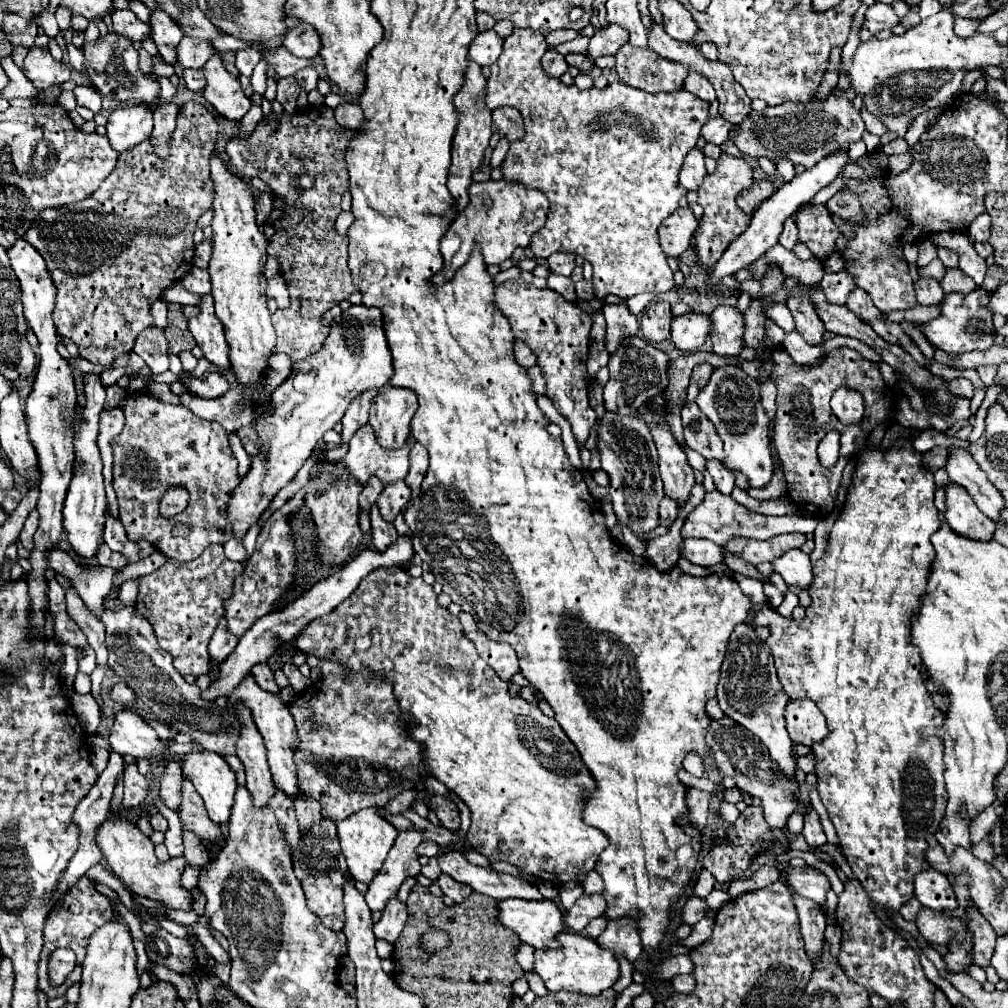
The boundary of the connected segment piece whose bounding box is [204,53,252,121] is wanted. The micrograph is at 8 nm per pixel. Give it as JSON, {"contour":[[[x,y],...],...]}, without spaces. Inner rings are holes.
{"contour":[[[216,53],[206,65],[206,87],[204,87],[204,97],[206,101],[224,117],[230,121],[240,121],[248,109],[252,107],[252,101],[244,95],[240,81],[230,75],[224,65],[220,53]]]}

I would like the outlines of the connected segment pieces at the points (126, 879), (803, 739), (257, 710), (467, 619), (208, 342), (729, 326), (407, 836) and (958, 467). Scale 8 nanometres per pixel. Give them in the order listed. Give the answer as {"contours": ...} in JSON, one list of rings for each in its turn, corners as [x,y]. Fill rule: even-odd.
{"contours":[[[[108,813],[106,821],[102,823],[102,827],[98,829],[96,835],[96,843],[104,853],[106,865],[110,867],[110,871],[136,895],[140,897],[148,897],[154,901],[160,901],[164,907],[168,909],[178,909],[178,911],[190,911],[190,891],[186,891],[180,883],[180,875],[184,871],[186,859],[184,857],[176,857],[170,859],[166,863],[160,863],[154,855],[154,845],[152,841],[138,831],[138,827],[134,823],[128,823],[126,817],[114,817],[112,813]]],[[[810,699],[790,701],[786,705],[784,719],[794,745],[800,743],[800,745],[812,747],[812,743],[818,743],[828,735],[824,715],[816,707],[816,703],[812,703]]],[[[248,675],[228,697],[228,705],[232,707],[236,701],[242,701],[244,705],[248,705],[252,709],[252,719],[260,731],[260,735],[264,737],[266,749],[268,749],[268,767],[272,771],[272,781],[276,783],[276,787],[280,791],[284,791],[288,797],[296,797],[300,793],[298,789],[298,779],[296,779],[296,763],[294,763],[294,751],[300,743],[300,739],[296,739],[296,727],[294,727],[294,719],[290,715],[288,705],[278,699],[276,695],[264,691],[258,687],[256,679],[252,675]]],[[[460,613],[458,619],[460,619],[460,625],[462,625],[464,635],[476,645],[478,655],[496,671],[496,675],[500,679],[504,679],[508,683],[516,673],[520,673],[518,657],[516,657],[514,649],[508,643],[498,643],[498,641],[488,639],[478,629],[476,621],[472,619],[472,615],[468,615],[468,613]]],[[[204,295],[200,305],[200,315],[190,319],[190,333],[196,339],[196,345],[202,349],[204,357],[214,363],[218,369],[228,369],[228,343],[224,339],[224,327],[220,319],[214,315],[214,299],[212,295]]],[[[720,305],[712,311],[712,351],[718,355],[740,355],[744,347],[744,317],[736,307]]],[[[400,831],[394,847],[390,849],[382,871],[374,877],[372,885],[368,887],[366,893],[366,903],[370,911],[380,911],[386,907],[388,899],[392,899],[400,885],[408,877],[420,875],[420,857],[416,853],[416,847],[422,843],[422,833],[420,831]]],[[[950,447],[950,451],[952,455],[946,465],[950,479],[968,491],[968,495],[974,499],[974,503],[980,507],[984,515],[998,523],[1000,513],[1004,509],[1004,499],[1000,491],[988,481],[984,471],[976,465],[976,461],[966,449]]]]}

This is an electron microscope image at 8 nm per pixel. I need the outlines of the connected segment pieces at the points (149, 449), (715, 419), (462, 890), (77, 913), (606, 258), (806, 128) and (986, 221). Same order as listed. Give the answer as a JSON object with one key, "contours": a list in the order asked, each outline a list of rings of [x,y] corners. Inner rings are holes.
{"contours":[[[[148,391],[126,395],[118,407],[122,407],[126,423],[122,433],[110,443],[114,453],[112,475],[120,521],[128,539],[144,539],[162,555],[176,561],[196,559],[208,545],[224,545],[232,539],[232,527],[224,519],[224,507],[228,507],[228,495],[232,495],[240,477],[236,471],[238,461],[224,427],[196,417],[186,407],[160,401]],[[172,485],[184,487],[190,493],[190,501],[182,513],[164,517],[158,505],[166,487]]],[[[738,365],[718,367],[714,369],[708,385],[696,397],[696,405],[714,423],[720,439],[724,441],[726,467],[744,473],[752,487],[764,487],[774,475],[774,465],[770,455],[770,419],[760,403],[758,381],[746,375]]],[[[440,875],[438,885],[442,887],[444,895],[448,895],[454,903],[464,903],[464,901],[470,897],[470,893],[472,893],[472,887],[464,885],[464,883],[456,883],[456,881],[450,879],[448,875]]],[[[80,877],[64,895],[62,905],[56,907],[56,911],[48,913],[48,919],[44,923],[44,949],[42,949],[42,957],[40,957],[40,965],[38,965],[38,989],[42,993],[46,993],[48,999],[52,999],[52,985],[48,981],[48,959],[52,955],[52,951],[58,948],[66,948],[74,951],[77,957],[76,967],[80,967],[80,981],[82,975],[81,964],[86,956],[86,947],[88,947],[88,939],[90,935],[102,927],[104,923],[114,919],[114,909],[108,897],[104,897],[102,893],[98,893],[94,889],[94,883],[86,877]]],[[[514,29],[514,33],[510,37],[506,37],[504,41],[504,51],[500,55],[500,59],[490,67],[492,73],[488,77],[488,93],[486,93],[486,105],[488,109],[496,109],[496,107],[514,107],[520,111],[522,119],[524,119],[524,137],[514,141],[510,145],[510,151],[502,163],[502,171],[504,171],[504,177],[508,181],[516,179],[516,181],[522,181],[526,187],[530,189],[540,189],[544,191],[544,195],[548,197],[550,201],[550,209],[548,209],[548,221],[546,225],[532,237],[532,243],[530,243],[530,251],[536,255],[536,257],[542,257],[542,259],[548,259],[552,253],[558,253],[558,251],[566,251],[566,253],[576,253],[580,257],[584,257],[592,269],[594,269],[594,277],[592,277],[592,285],[594,285],[594,293],[596,297],[604,299],[606,295],[616,295],[620,299],[618,307],[604,307],[604,317],[606,317],[606,349],[608,353],[616,351],[616,347],[620,347],[620,343],[624,339],[628,339],[630,335],[638,335],[638,321],[636,317],[628,311],[628,305],[626,305],[626,299],[638,295],[638,293],[644,293],[644,291],[650,291],[650,293],[666,293],[670,289],[674,289],[674,277],[672,277],[672,269],[668,267],[666,263],[666,255],[660,247],[660,239],[658,239],[658,227],[660,223],[672,215],[676,209],[678,209],[678,203],[680,199],[688,193],[684,187],[680,187],[678,183],[678,173],[680,173],[680,165],[686,157],[686,153],[696,145],[698,137],[700,137],[700,127],[710,119],[710,113],[708,113],[708,103],[698,99],[696,95],[680,89],[680,91],[672,91],[672,93],[644,93],[640,89],[634,89],[634,87],[628,87],[626,83],[608,83],[604,89],[588,89],[588,91],[580,91],[576,85],[568,87],[564,85],[560,79],[554,79],[554,77],[548,77],[546,71],[542,69],[540,65],[540,59],[544,55],[544,51],[548,49],[546,41],[544,41],[544,35],[532,31],[532,29]]],[[[830,95],[824,103],[784,103],[778,107],[768,107],[764,113],[752,111],[748,119],[742,123],[740,133],[732,129],[730,139],[738,145],[738,149],[752,157],[768,157],[778,161],[780,155],[788,157],[792,163],[802,163],[806,169],[814,167],[826,155],[832,155],[840,147],[848,147],[850,137],[850,113],[860,113],[850,99]]],[[[982,213],[980,217],[976,217],[970,223],[968,233],[974,237],[974,241],[988,241],[990,239],[990,217],[986,213]]]]}

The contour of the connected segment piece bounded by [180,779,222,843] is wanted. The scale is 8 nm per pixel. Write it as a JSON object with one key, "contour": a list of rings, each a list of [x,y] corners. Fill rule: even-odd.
{"contour":[[[182,781],[182,805],[180,805],[180,821],[184,829],[194,831],[202,841],[218,843],[222,839],[220,825],[208,819],[204,803],[190,781]]]}

